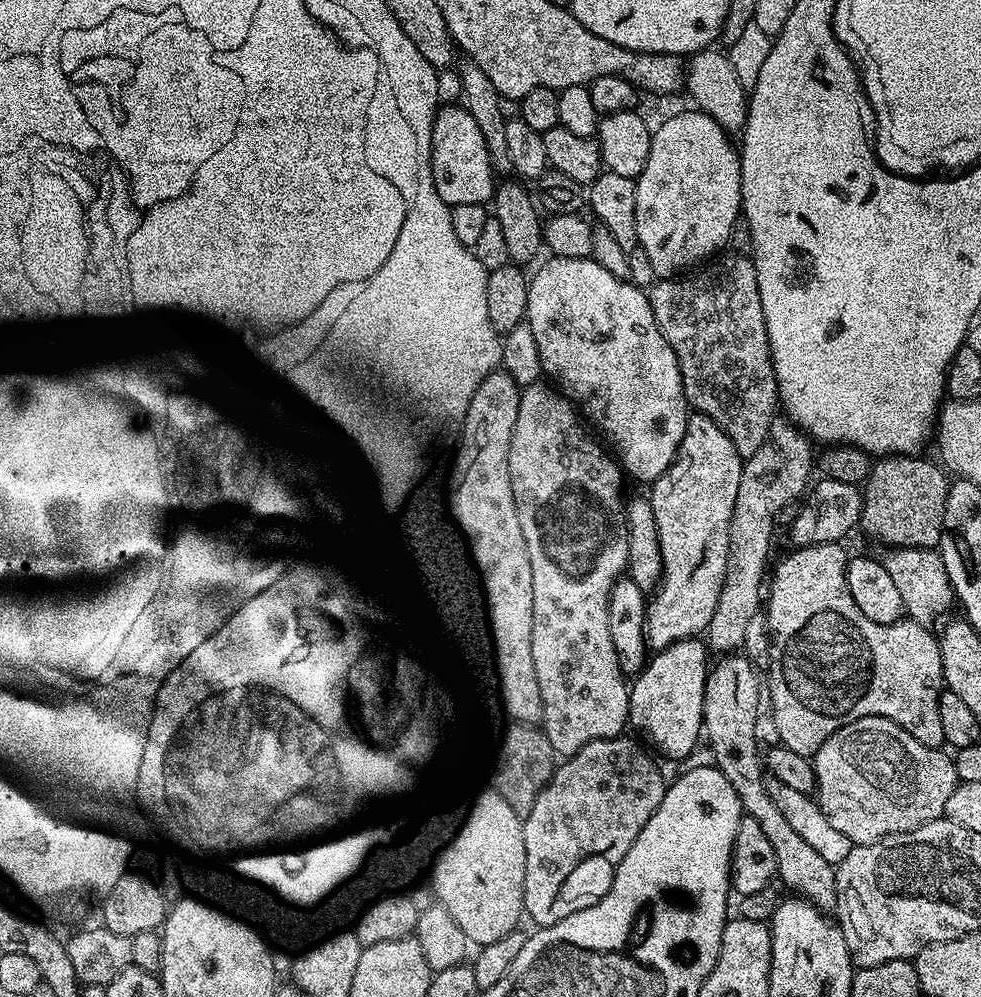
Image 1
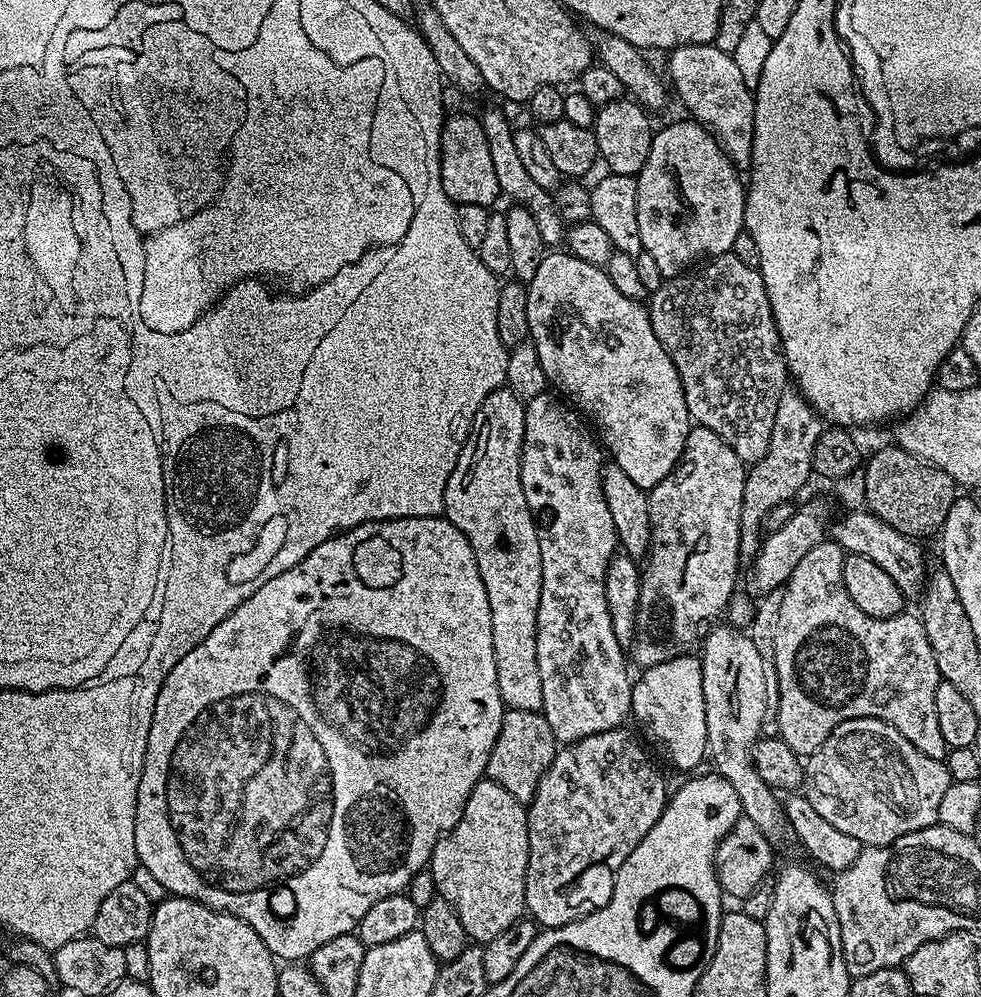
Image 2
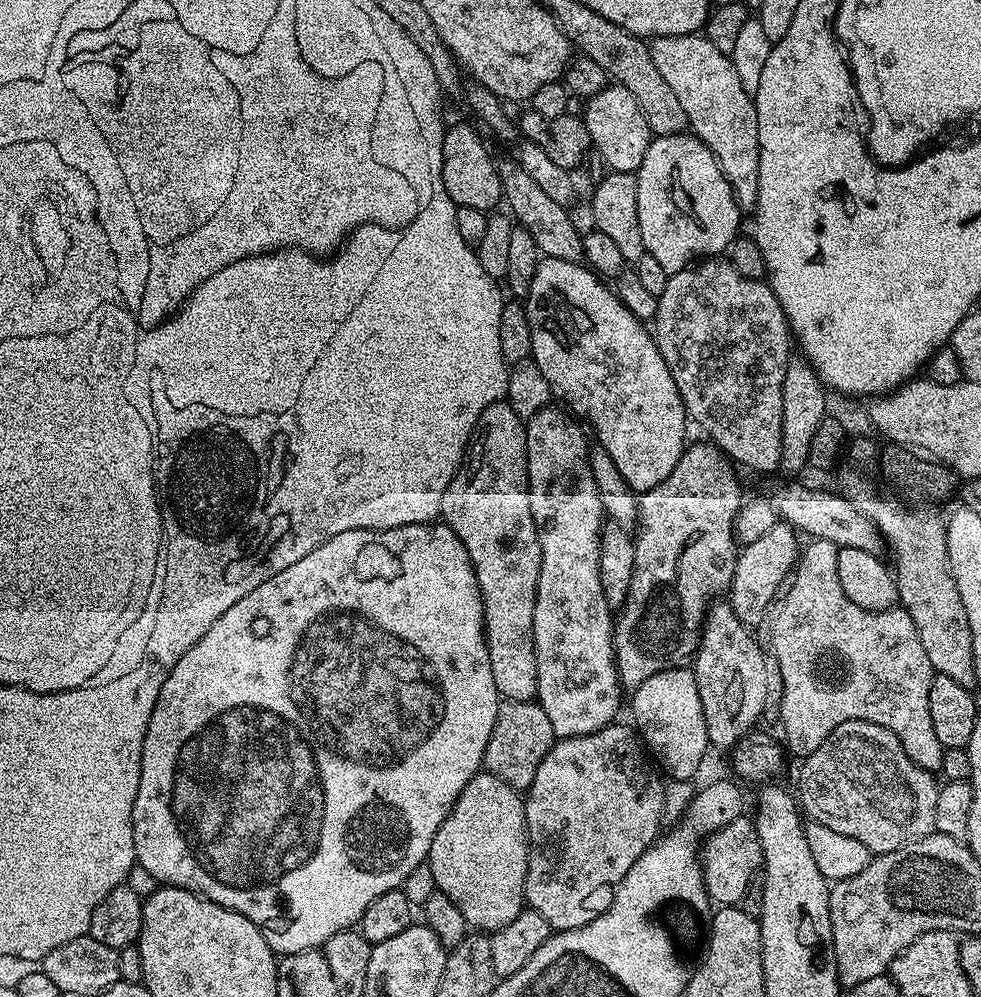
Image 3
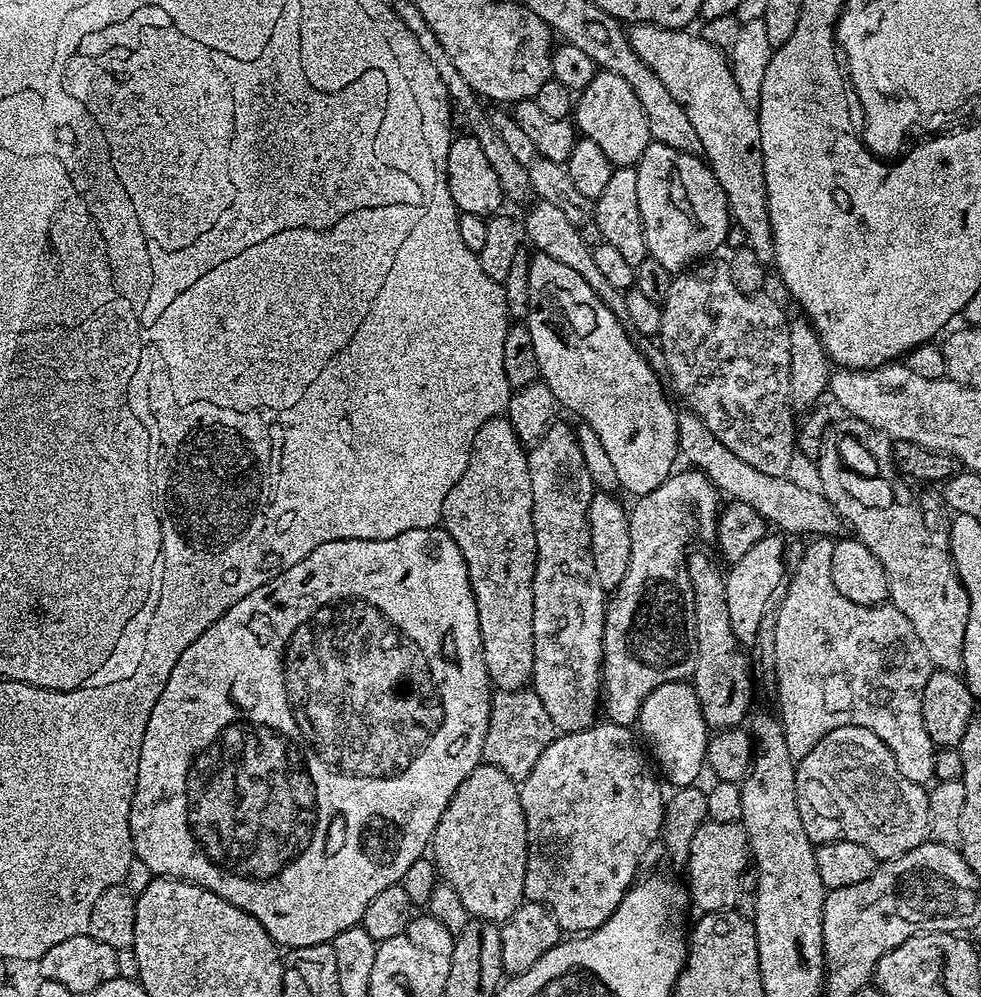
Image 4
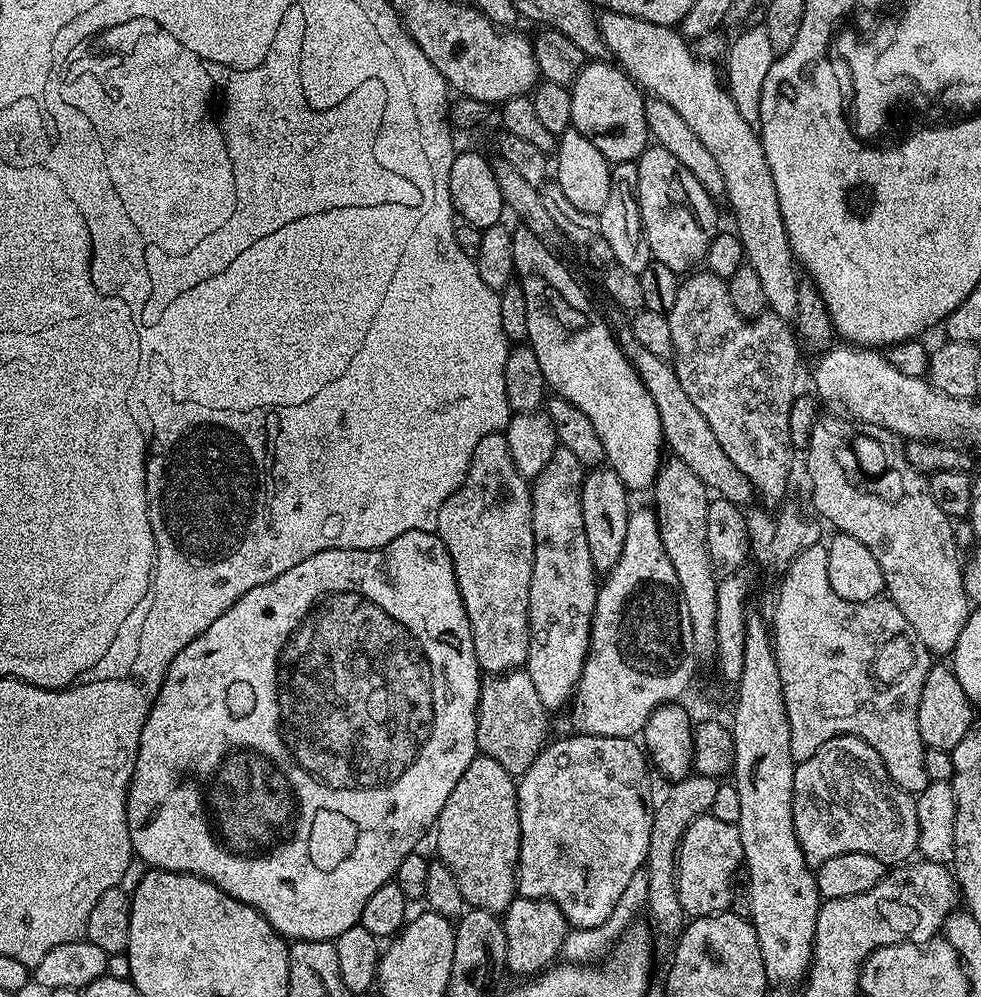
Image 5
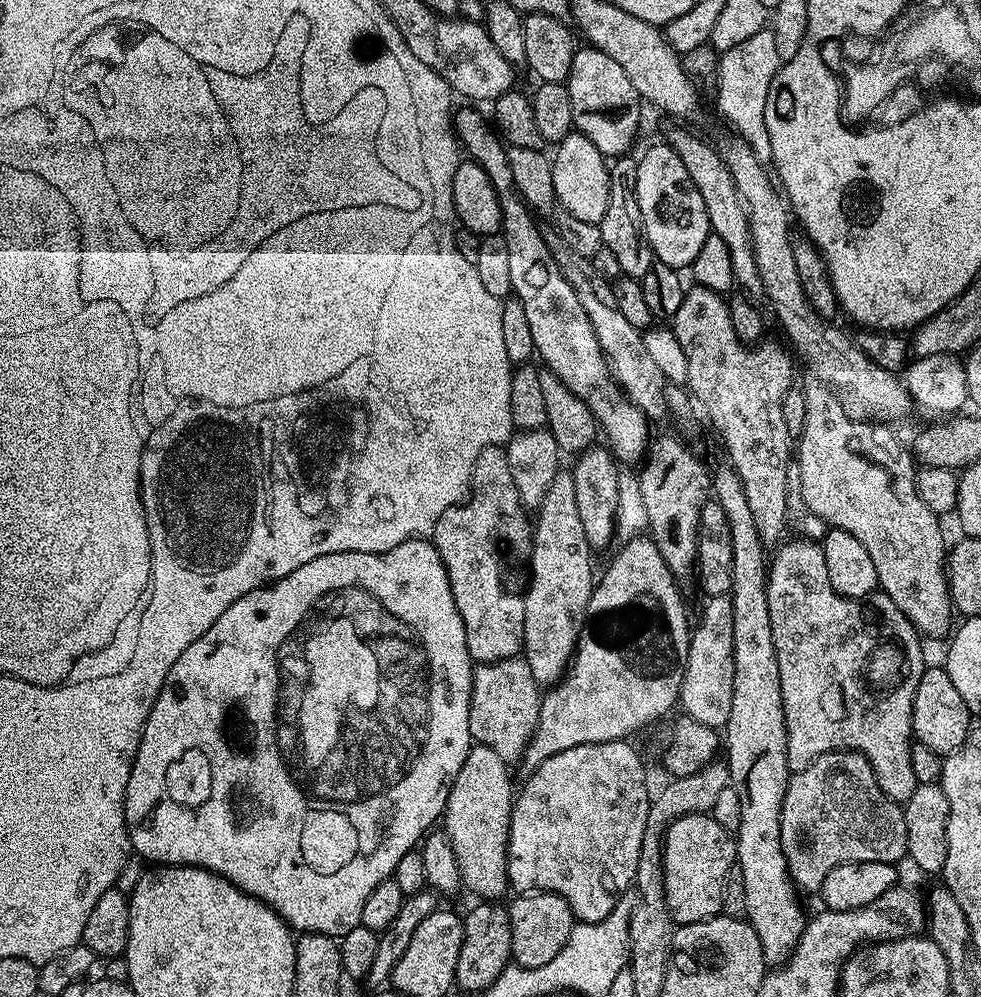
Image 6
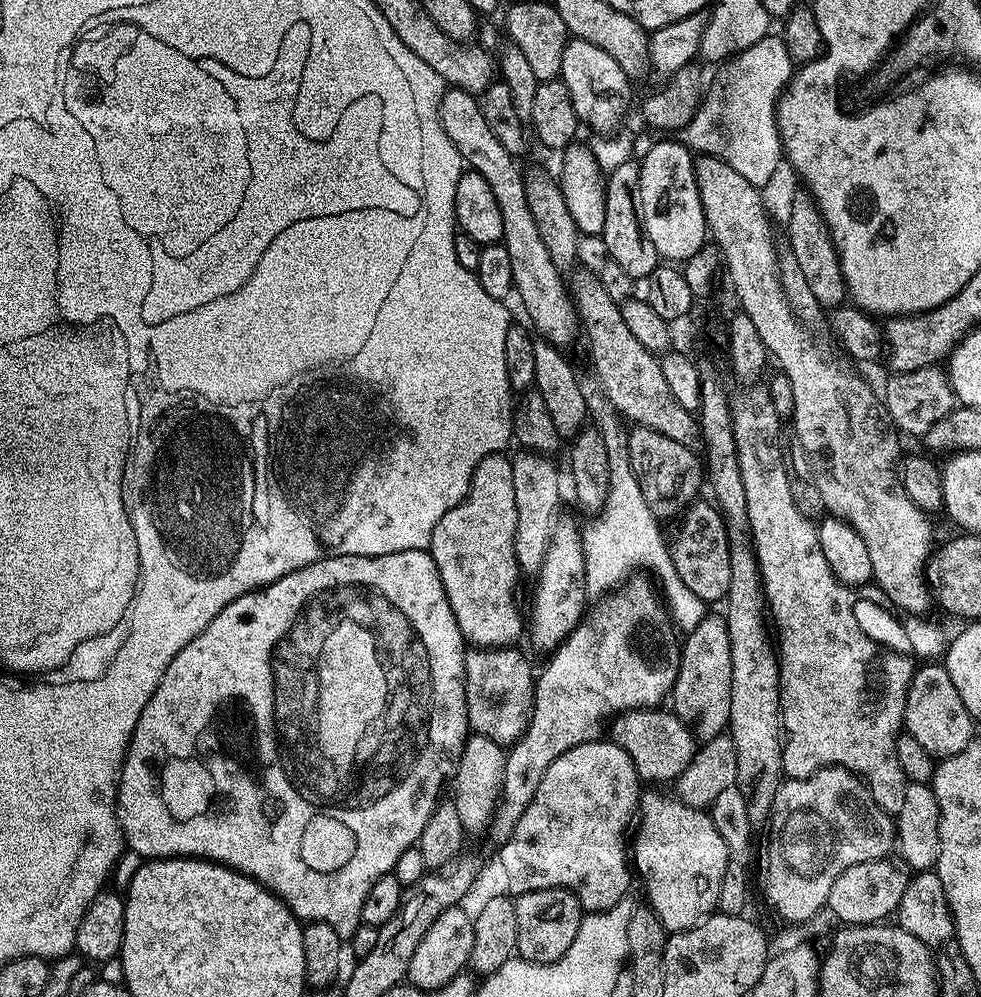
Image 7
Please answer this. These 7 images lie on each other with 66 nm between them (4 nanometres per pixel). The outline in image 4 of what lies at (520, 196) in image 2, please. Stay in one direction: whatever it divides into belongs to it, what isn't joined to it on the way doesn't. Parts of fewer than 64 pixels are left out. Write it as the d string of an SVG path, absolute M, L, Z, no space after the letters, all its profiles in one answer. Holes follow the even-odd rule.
M537 199L534 203L536 204L527 212L524 222L522 220L525 239L530 240L535 251L542 252L556 262L565 263L570 269L577 271L582 278L586 279L587 284L594 290L594 294L597 294L598 298L601 298L602 302L609 307L610 312L625 325L628 334L635 335L634 326L630 324L630 314L627 312L625 291L611 285L603 277L603 273L600 273L598 266L594 263L591 247L584 244L584 240L582 240L580 228L570 222L558 206L553 206L542 199Z

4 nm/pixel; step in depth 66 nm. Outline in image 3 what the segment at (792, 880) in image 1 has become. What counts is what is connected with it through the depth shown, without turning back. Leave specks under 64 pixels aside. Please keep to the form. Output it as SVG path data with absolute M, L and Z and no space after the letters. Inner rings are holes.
M727 602L713 603L709 607L708 611L704 614L704 627L700 633L700 647L696 649L696 655L694 657L694 671L696 674L696 681L698 682L698 698L702 698L702 714L706 718L706 734L708 735L708 743L713 749L725 748L725 750L731 750L735 748L736 743L743 738L747 732L753 731L757 727L756 724L760 720L760 715L764 712L764 707L768 704L768 664L770 668L770 660L764 652L760 649L760 644L755 640L753 633L749 629L744 627L742 622L738 622L738 614L734 614L732 605Z

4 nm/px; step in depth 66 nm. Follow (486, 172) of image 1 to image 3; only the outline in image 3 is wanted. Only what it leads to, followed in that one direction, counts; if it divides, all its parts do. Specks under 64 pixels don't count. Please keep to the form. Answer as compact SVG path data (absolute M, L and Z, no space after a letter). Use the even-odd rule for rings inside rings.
M456 124L447 129L442 142L442 170L438 177L442 190L457 208L471 206L474 210L491 213L501 203L502 193L497 161L492 161L484 140L468 124Z

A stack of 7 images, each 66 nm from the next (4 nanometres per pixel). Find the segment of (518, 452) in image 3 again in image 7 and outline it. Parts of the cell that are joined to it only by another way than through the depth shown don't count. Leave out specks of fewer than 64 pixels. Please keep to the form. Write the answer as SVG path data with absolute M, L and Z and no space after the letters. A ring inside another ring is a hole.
M497 454L482 458L482 462L478 462L478 466L472 475L472 486L468 489L468 494L464 501L454 510L450 510L446 514L442 514L442 522L438 522L438 526L434 526L434 534L430 551L436 569L440 575L442 586L446 590L446 598L450 602L450 610L454 614L454 618L458 622L458 630L464 635L465 641L469 645L478 648L507 648L517 643L516 639L520 636L520 631L525 631L526 624L520 621L520 608L516 605L516 583L522 579L522 573L518 562L516 561L516 551L514 550L514 538L516 537L516 523L518 522L518 510L514 506L514 482L512 481L512 461L507 455Z

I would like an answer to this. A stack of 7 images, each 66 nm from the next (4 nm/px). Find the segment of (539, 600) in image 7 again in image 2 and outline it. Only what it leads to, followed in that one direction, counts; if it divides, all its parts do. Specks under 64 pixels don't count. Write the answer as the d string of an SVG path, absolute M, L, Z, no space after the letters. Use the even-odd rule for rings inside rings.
M545 390L542 394L538 394L533 400L527 401L524 405L524 445L522 446L522 454L520 455L520 477L522 478L522 490L526 494L526 502L528 508L531 510L532 515L536 522L536 533L538 534L538 546L542 554L542 590L540 591L540 601L538 602L538 610L536 611L536 645L538 646L538 674L542 674L542 702L544 703L544 717L546 722L550 722L550 730L554 730L554 738L561 745L572 744L575 740L582 738L590 738L590 734L602 734L606 730L614 730L621 727L625 723L624 719L629 719L632 711L632 686L634 683L633 677L628 677L629 665L626 663L625 649L618 642L618 638L614 634L614 626L610 626L610 610L606 602L606 590L604 589L604 575L608 569L608 563L612 561L613 556L618 551L618 539L616 536L616 527L614 526L614 518L610 516L610 510L604 501L604 490L602 488L601 472L604 471L606 463L605 457L602 455L601 445L598 443L597 437L594 435L593 429L586 423L585 417L577 412L575 408L569 406L559 395L553 394L551 391Z

